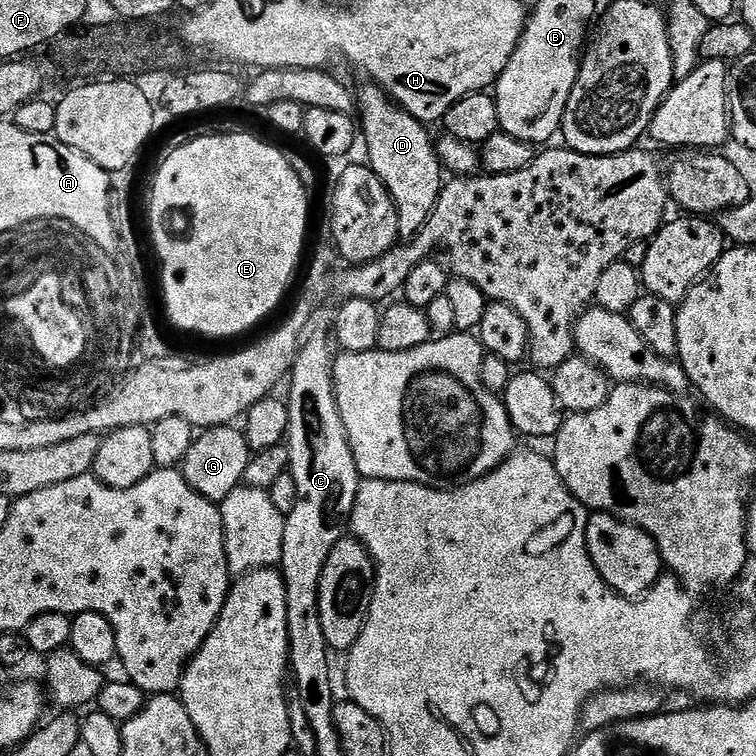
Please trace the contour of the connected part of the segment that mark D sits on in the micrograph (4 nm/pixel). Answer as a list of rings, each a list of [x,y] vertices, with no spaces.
[[[364,82],[364,85],[355,93],[356,106],[358,109],[358,128],[362,133],[362,144],[368,147],[366,163],[372,169],[372,173],[386,186],[390,198],[396,207],[398,214],[398,230],[400,240],[407,242],[413,236],[417,236],[424,229],[434,206],[440,197],[442,179],[442,165],[438,155],[437,145],[434,140],[428,137],[429,129],[414,119],[404,108],[400,107],[384,89],[371,82]]]

